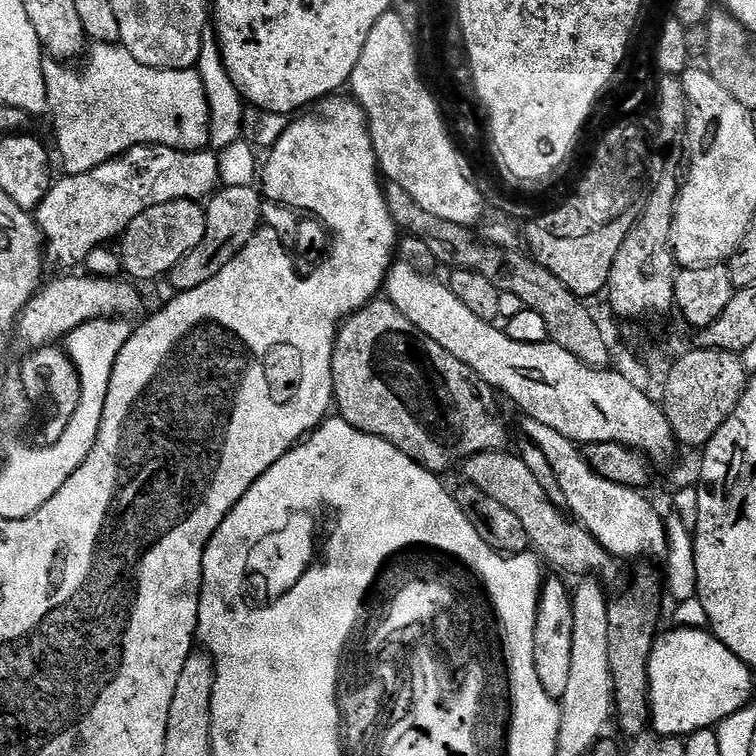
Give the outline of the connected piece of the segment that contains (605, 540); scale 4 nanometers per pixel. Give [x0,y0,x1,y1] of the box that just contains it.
[523,419,667,561]

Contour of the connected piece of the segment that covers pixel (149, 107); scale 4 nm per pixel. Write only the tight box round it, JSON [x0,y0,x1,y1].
[44,38,246,176]

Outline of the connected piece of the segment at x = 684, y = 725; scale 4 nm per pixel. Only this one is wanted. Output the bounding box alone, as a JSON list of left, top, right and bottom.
[648,628,753,738]

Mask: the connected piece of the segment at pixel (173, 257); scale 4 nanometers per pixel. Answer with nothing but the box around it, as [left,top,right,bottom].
[118,200,207,282]

